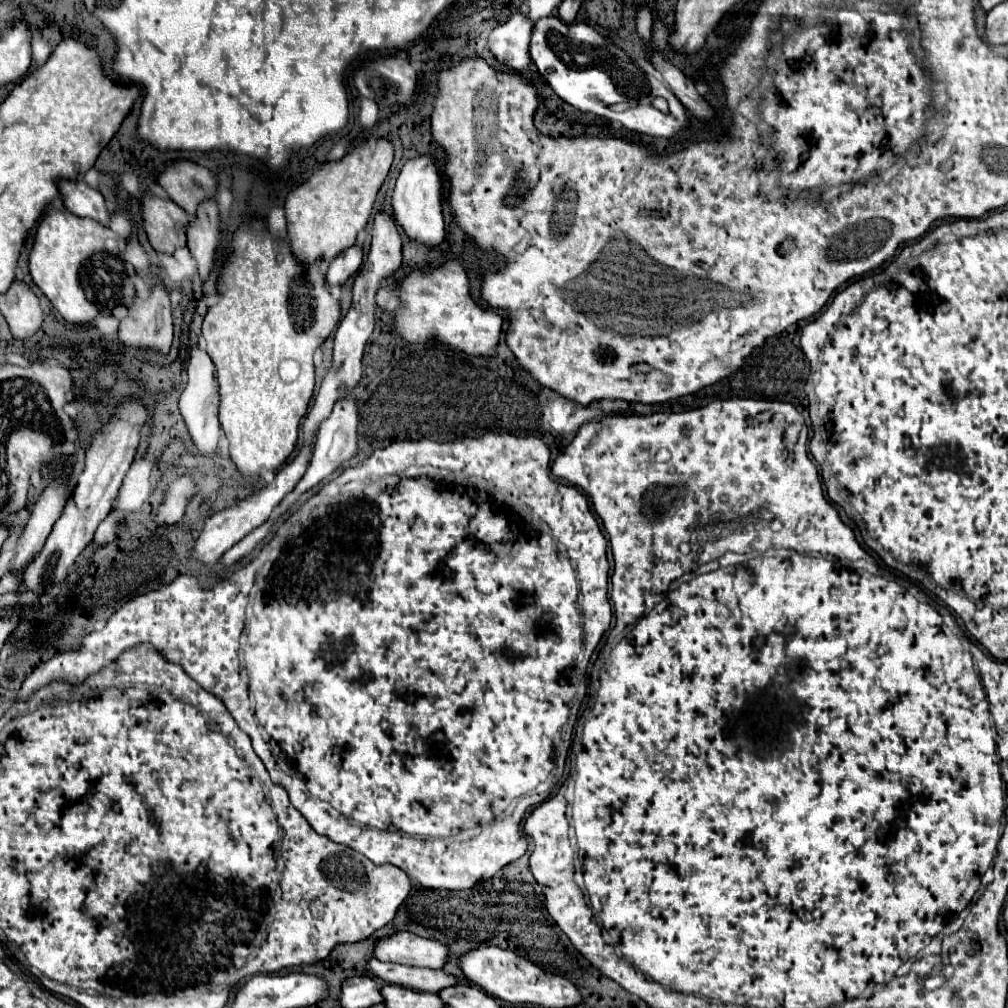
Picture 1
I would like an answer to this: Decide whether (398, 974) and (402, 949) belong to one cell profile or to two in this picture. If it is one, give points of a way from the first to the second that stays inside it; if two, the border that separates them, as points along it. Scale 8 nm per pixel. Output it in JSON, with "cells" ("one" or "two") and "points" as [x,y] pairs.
{"cells":"two","points":[[373,956],[376,959],[378,959],[378,961],[383,961],[384,963],[399,963],[400,965],[442,970]]}

